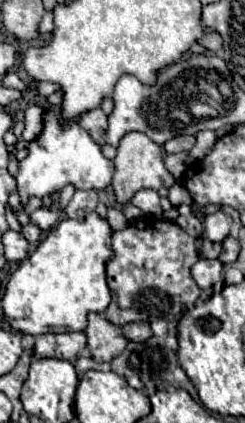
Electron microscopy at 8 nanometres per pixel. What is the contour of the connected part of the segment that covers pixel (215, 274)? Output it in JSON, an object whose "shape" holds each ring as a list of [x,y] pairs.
{"shape":[[[200,258],[192,266],[192,278],[202,290],[212,288],[216,282],[222,282],[222,264],[218,260]]]}

